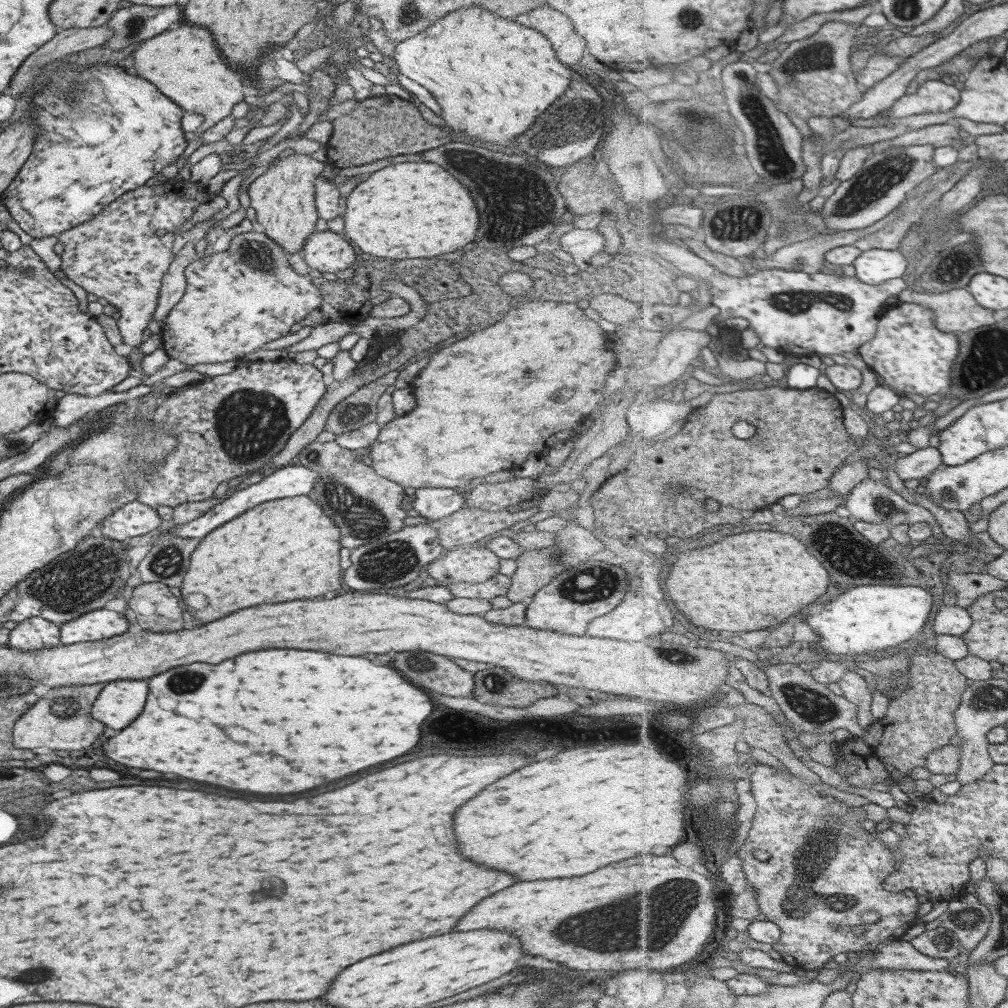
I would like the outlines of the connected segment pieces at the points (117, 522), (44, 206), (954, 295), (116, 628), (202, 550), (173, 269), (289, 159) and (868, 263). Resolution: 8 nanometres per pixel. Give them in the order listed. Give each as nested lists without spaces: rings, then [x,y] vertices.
[[[131,501],[102,520],[99,534],[111,540],[128,542],[133,537],[157,528],[159,524],[161,519],[154,507]]]
[[[67,60],[63,66],[59,66],[58,69],[54,68],[53,73],[45,71],[44,74],[47,82],[32,96],[30,103],[30,105],[34,106],[34,122],[36,122],[35,142],[33,142],[31,152],[20,166],[15,178],[1,194],[2,204],[8,210],[12,220],[31,238],[56,237],[60,232],[91,220],[103,206],[113,202],[117,196],[144,185],[152,176],[154,178],[158,176],[162,168],[167,167],[169,164],[174,164],[179,156],[183,154],[183,151],[186,150],[186,143],[189,139],[189,136],[181,130],[180,118],[183,112],[179,110],[179,106],[175,106],[175,102],[169,102],[147,80],[143,80],[143,78],[139,78],[135,74],[127,74],[127,72],[115,68],[111,62],[75,66],[73,62]]]
[[[910,288],[897,294],[898,302],[915,302],[934,310],[937,325],[943,332],[971,332],[995,324],[995,311],[981,306],[970,290],[950,290],[944,293],[920,293]]]
[[[101,607],[61,623],[58,630],[61,645],[74,645],[113,638],[129,630],[129,627],[122,613]]]
[[[305,494],[261,502],[198,540],[179,587],[178,604],[204,624],[255,604],[331,595],[343,587],[339,537],[334,522]]]
[[[185,244],[172,258],[165,274],[162,276],[157,304],[153,311],[151,320],[163,323],[166,314],[176,305],[184,293],[186,285],[184,268],[194,260],[195,252],[193,244]]]
[[[292,154],[278,159],[246,190],[250,207],[255,210],[255,220],[261,224],[263,234],[287,255],[302,250],[305,239],[314,233],[316,208],[313,202],[314,180],[323,170],[324,162],[311,159],[311,155]]]
[[[874,248],[864,251],[853,266],[857,278],[870,285],[883,284],[888,280],[911,276],[907,269],[909,262],[899,250]]]

